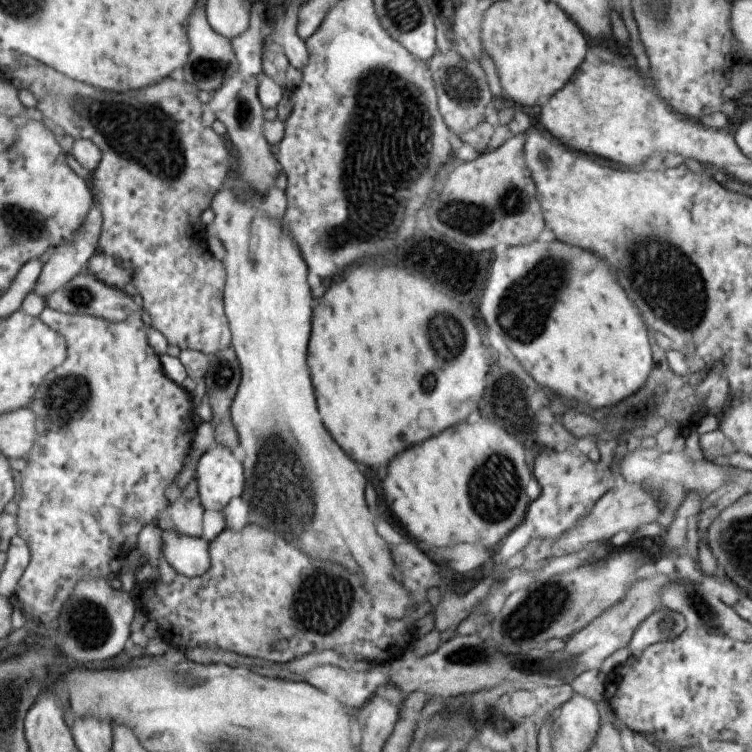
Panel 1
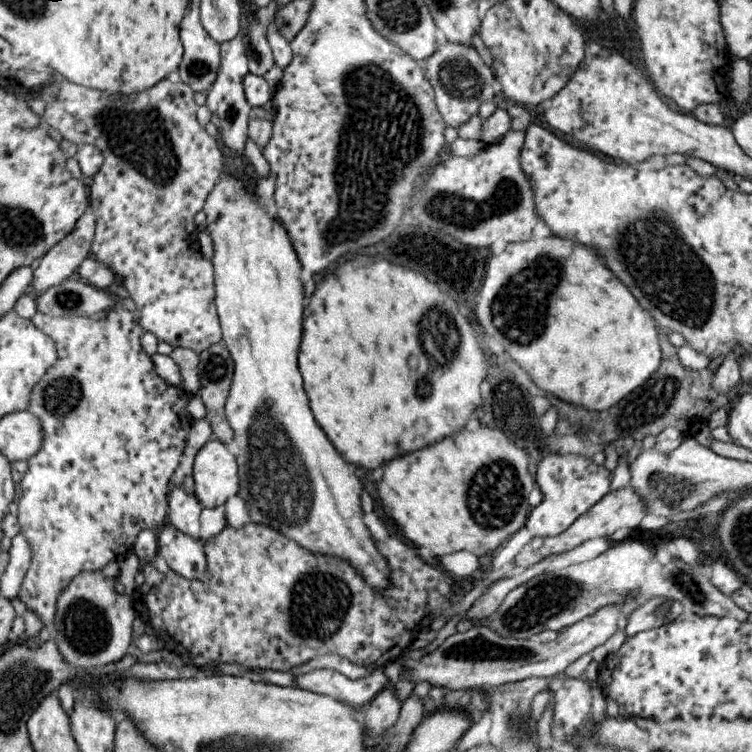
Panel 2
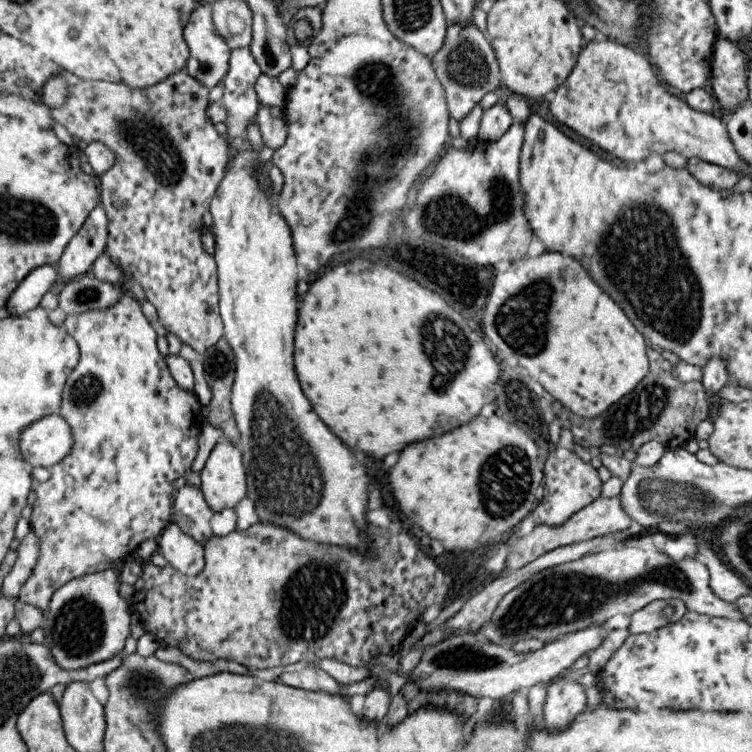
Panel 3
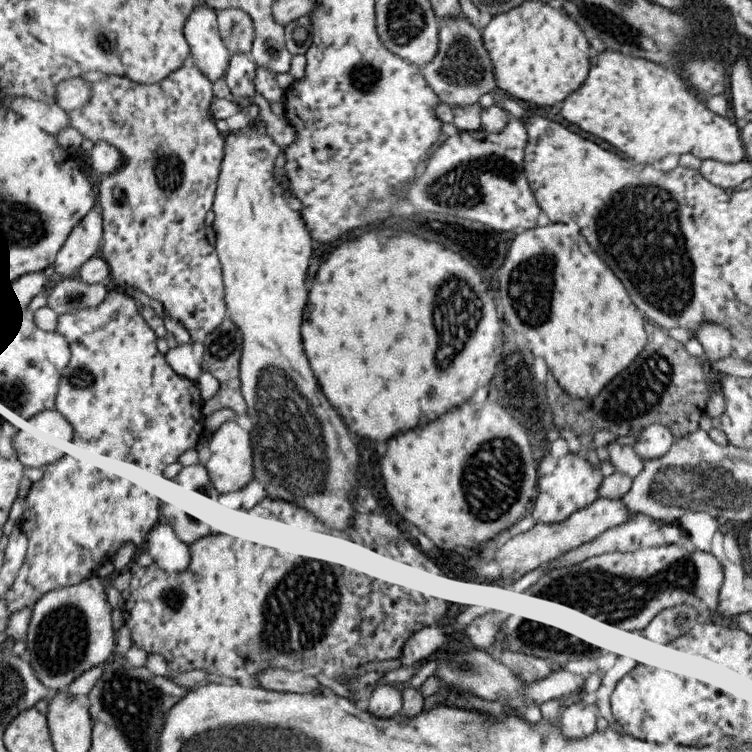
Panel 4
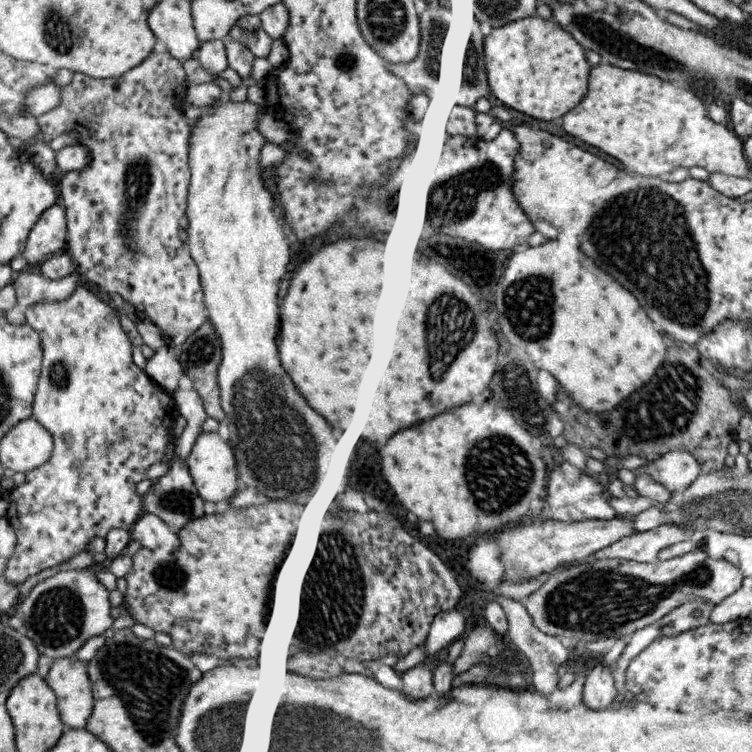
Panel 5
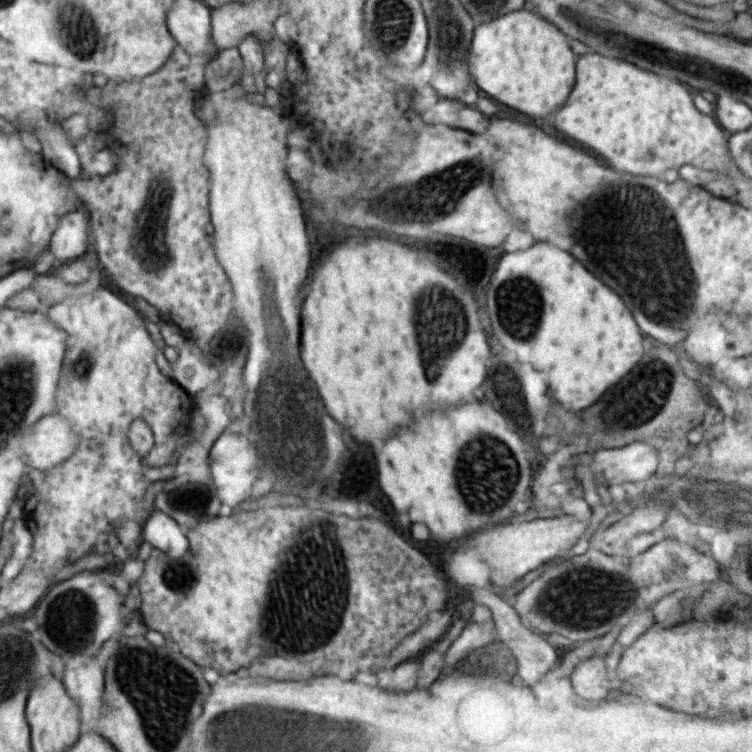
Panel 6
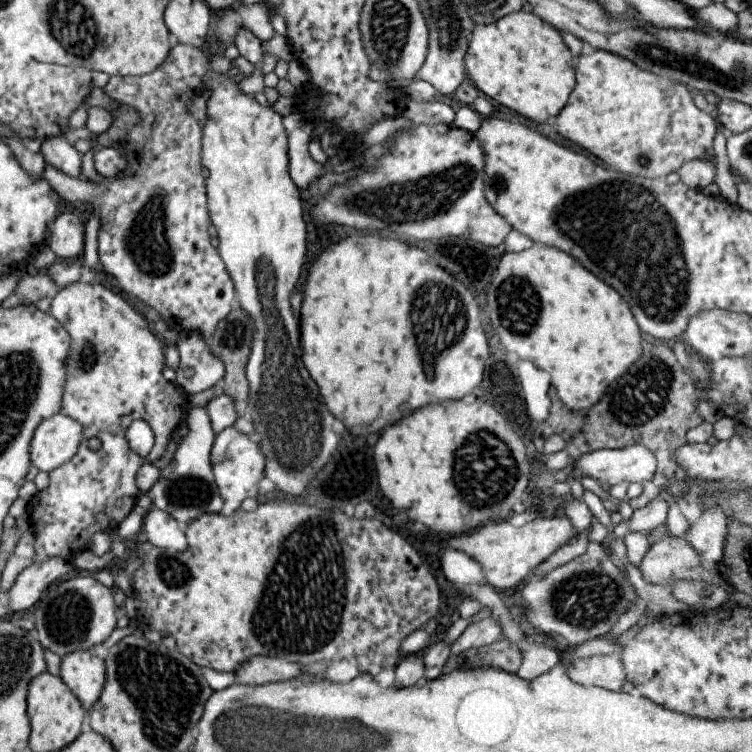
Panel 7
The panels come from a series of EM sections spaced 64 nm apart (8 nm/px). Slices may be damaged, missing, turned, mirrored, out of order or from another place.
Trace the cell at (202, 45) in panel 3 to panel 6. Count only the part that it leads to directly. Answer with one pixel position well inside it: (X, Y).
(189, 22)

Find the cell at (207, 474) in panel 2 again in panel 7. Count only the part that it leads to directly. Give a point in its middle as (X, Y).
(237, 463)

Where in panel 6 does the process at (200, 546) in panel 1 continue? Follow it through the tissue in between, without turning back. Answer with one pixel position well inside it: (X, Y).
(160, 533)

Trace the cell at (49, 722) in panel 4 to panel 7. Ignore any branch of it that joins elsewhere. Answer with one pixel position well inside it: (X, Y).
(83, 672)

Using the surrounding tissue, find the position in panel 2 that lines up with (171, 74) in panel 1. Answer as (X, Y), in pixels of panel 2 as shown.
(169, 77)

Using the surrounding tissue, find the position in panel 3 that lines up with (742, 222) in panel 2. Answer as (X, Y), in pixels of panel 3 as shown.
(734, 228)

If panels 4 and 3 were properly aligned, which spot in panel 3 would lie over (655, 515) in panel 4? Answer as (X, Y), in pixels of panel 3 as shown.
(640, 521)

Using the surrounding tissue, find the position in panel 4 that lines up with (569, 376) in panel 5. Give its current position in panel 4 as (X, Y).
(561, 362)

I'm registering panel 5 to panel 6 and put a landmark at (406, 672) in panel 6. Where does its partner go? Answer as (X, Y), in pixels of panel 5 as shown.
(425, 673)

